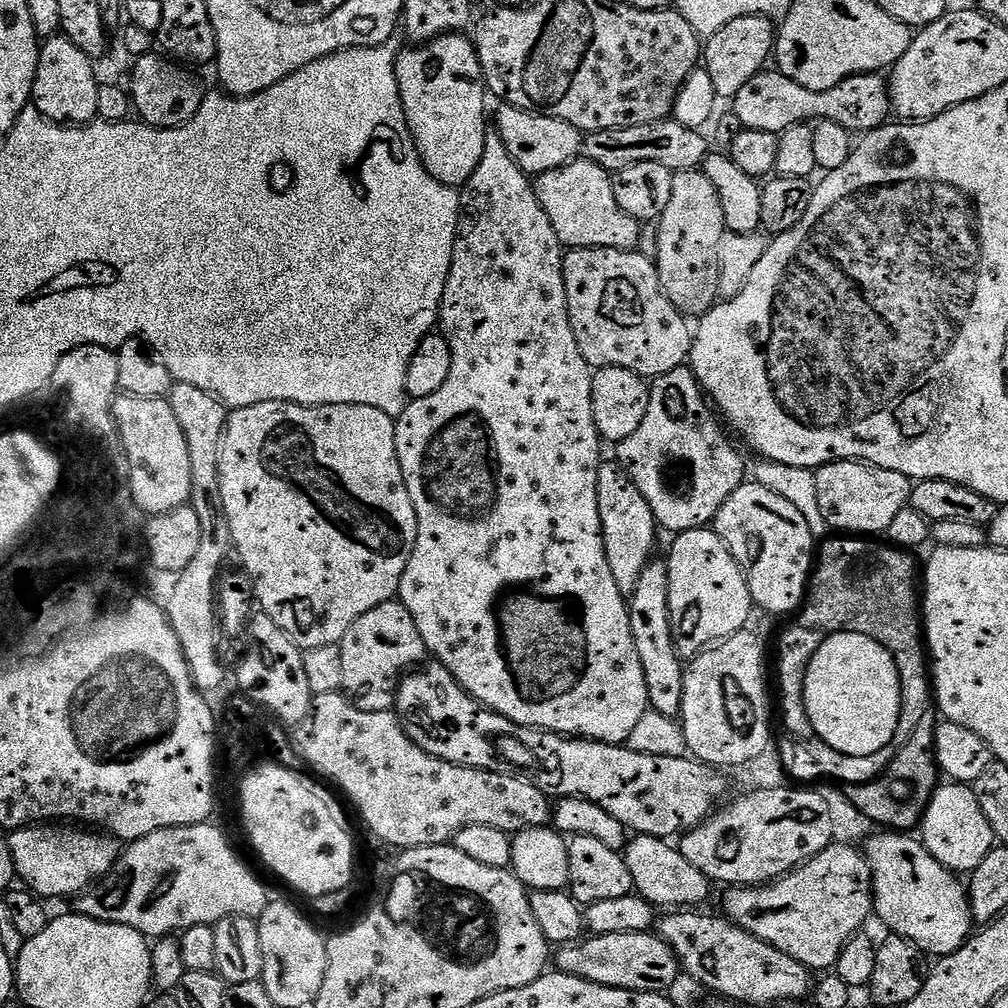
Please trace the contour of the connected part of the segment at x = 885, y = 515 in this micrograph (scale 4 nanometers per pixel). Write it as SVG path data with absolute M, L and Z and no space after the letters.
M836 460L815 469L815 474L822 518L826 518L829 529L837 528L840 534L887 533L898 510L909 507L912 498L914 484L907 476L858 460Z

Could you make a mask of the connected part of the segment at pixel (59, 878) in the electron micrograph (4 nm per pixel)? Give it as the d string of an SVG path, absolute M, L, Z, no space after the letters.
M56 822L17 828L9 835L8 841L10 854L14 854L17 877L41 898L79 897L89 891L94 882L103 880L122 855L121 845L103 831L61 826Z

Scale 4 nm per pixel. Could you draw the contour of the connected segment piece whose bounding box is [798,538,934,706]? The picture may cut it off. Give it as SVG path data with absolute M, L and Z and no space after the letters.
M828 538L819 545L814 560L814 571L808 582L799 623L808 628L818 628L825 634L857 632L869 636L884 647L898 666L902 705L924 706L934 692L930 675L930 656L926 651L926 633L922 623L922 596L918 591L918 564L911 551L887 542L875 544L872 538Z

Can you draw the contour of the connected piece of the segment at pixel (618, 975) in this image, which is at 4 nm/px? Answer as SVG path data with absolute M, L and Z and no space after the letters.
M651 931L605 936L589 935L587 939L557 947L554 952L555 971L586 978L590 982L611 988L661 994L669 991L671 984L682 972L672 947L660 935Z

